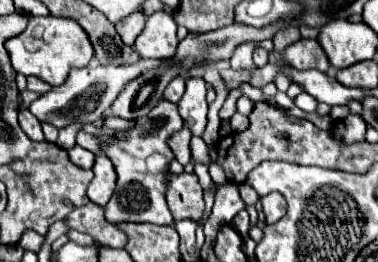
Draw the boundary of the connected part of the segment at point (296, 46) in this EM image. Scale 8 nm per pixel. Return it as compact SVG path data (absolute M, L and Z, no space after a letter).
M301 39L301 41L285 47L279 55L293 69L319 69L319 71L329 69L329 61L327 61L321 45L315 39Z

